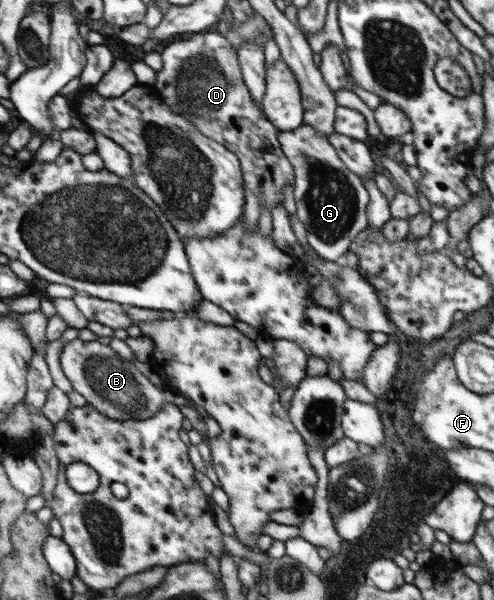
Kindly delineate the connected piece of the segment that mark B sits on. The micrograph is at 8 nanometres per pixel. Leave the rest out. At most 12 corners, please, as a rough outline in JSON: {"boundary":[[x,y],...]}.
{"boundary":[[78,338],[59,365],[87,404],[142,421],[166,402],[199,405],[156,388],[110,346]]}

